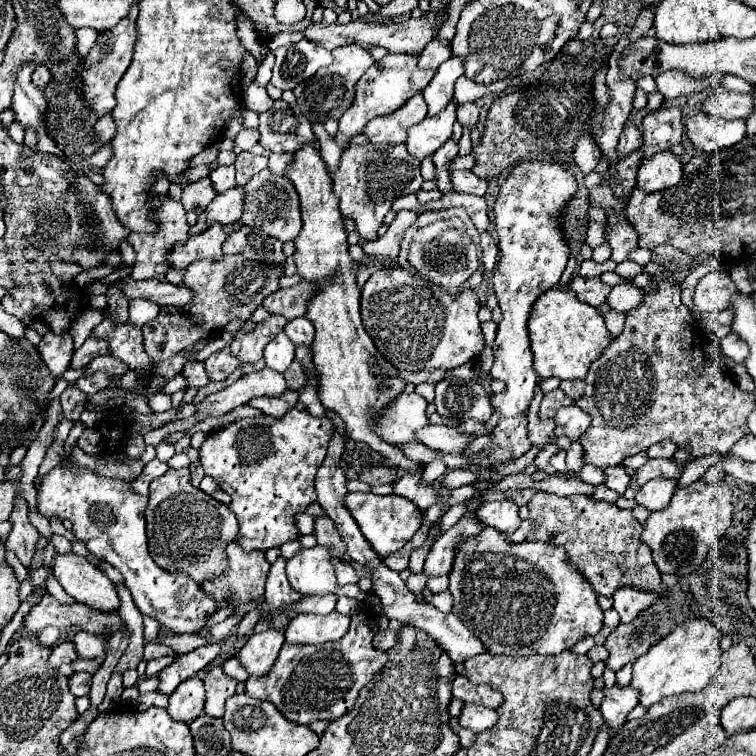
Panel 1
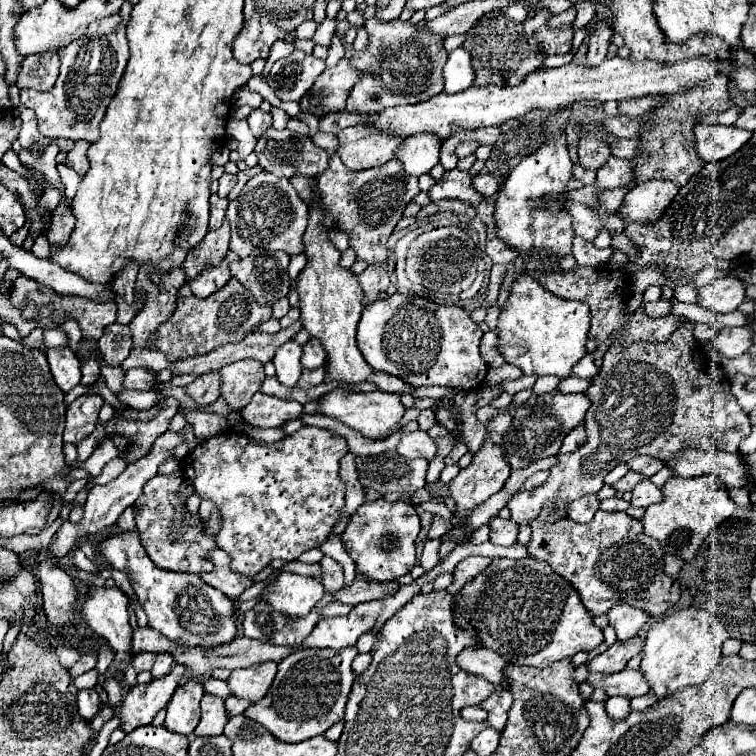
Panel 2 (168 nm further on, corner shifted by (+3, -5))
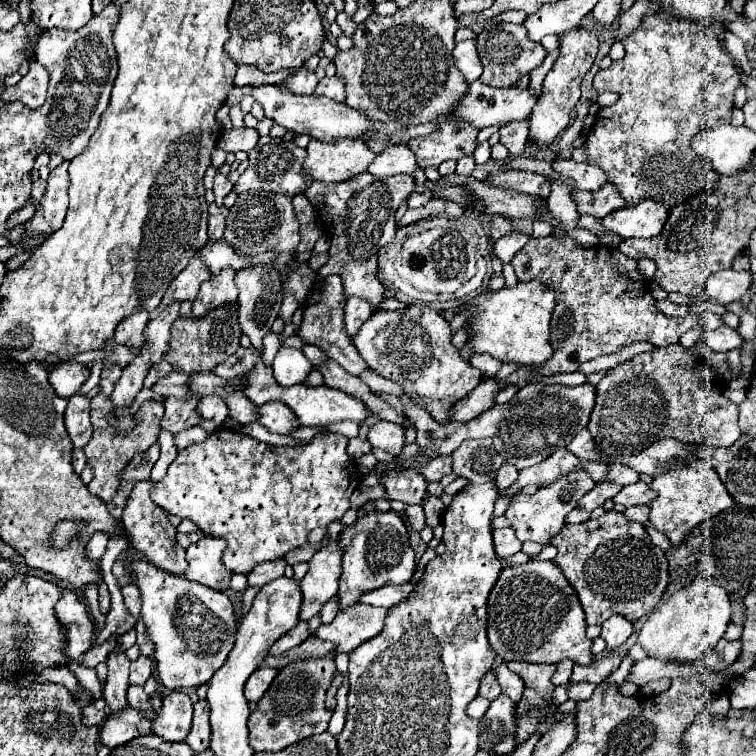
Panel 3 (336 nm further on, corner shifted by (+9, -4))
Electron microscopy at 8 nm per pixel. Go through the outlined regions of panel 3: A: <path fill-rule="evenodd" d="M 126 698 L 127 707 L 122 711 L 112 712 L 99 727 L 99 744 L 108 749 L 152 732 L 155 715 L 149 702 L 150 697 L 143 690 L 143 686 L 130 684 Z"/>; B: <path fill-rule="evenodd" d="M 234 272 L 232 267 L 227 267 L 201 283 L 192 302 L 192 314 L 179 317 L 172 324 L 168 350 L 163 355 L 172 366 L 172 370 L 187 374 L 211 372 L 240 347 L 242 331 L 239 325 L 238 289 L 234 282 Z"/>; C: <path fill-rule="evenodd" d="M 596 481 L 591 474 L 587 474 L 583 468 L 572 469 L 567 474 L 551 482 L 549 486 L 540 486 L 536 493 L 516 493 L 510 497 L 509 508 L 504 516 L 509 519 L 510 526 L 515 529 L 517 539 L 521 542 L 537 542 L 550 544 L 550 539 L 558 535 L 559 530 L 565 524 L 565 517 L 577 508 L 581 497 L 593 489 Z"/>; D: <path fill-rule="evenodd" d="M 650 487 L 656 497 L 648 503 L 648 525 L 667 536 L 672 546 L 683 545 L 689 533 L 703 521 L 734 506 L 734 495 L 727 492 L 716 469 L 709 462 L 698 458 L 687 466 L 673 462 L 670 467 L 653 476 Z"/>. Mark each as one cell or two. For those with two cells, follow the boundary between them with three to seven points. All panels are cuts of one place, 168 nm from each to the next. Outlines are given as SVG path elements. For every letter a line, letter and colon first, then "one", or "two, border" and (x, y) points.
A: two, border (128, 705), (130, 704), (135, 708), (142, 709), (152, 719)
B: two, border (236, 303), (218, 304), (202, 315), (191, 314)
C: one
D: one

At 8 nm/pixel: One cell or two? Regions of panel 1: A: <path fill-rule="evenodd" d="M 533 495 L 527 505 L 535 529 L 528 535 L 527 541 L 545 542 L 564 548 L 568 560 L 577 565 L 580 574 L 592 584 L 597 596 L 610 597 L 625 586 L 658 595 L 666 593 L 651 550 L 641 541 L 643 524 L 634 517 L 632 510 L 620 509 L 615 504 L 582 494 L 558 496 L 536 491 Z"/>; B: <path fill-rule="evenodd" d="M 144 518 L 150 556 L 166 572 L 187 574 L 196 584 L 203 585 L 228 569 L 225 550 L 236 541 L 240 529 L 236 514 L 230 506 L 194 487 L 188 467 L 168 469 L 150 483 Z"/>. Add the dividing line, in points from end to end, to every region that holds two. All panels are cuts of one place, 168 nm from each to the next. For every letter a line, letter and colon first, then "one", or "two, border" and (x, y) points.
A: one
B: one

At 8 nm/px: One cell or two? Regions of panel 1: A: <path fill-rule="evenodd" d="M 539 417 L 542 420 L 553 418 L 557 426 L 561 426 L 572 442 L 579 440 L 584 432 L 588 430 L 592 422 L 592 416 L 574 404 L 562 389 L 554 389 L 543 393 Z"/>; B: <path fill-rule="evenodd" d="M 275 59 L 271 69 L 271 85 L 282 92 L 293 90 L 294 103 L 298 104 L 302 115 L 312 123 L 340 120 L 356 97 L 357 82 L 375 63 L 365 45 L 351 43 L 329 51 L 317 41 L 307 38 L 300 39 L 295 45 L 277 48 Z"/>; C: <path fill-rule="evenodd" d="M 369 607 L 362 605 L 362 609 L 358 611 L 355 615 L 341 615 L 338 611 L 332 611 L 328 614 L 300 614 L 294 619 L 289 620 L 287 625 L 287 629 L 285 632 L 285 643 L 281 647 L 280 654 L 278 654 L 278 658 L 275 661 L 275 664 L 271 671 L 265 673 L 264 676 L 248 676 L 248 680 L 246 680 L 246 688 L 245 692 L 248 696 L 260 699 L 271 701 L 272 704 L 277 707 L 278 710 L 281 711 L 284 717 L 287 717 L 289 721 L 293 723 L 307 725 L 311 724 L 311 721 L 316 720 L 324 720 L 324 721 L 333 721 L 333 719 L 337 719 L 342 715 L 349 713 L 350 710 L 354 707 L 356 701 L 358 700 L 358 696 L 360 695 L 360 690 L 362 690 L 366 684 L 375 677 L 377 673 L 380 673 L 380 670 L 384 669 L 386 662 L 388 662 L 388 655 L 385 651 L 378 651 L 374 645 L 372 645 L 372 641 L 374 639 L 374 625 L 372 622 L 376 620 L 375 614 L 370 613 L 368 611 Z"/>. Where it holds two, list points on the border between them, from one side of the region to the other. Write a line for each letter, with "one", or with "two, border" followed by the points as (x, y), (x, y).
A: two, border (573, 404), (561, 407), (553, 418)
B: two, border (331, 51), (332, 61), (329, 64), (302, 80), (292, 89)
C: two, border (351, 616), (347, 631), (335, 640), (321, 644), (292, 644), (285, 642)

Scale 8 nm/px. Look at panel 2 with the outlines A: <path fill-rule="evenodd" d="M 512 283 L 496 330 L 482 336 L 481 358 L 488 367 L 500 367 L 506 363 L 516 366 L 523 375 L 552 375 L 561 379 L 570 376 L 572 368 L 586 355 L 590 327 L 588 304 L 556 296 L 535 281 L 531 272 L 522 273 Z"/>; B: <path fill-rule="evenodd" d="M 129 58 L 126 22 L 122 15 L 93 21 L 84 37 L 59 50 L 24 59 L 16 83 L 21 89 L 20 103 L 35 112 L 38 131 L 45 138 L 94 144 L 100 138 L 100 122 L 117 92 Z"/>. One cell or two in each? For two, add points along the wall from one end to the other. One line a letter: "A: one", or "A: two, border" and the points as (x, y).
A: two, border (496, 330), (495, 346), (505, 363)
B: two, border (56, 51), (59, 69), (53, 85), (47, 91), (39, 91), (30, 87), (21, 89)

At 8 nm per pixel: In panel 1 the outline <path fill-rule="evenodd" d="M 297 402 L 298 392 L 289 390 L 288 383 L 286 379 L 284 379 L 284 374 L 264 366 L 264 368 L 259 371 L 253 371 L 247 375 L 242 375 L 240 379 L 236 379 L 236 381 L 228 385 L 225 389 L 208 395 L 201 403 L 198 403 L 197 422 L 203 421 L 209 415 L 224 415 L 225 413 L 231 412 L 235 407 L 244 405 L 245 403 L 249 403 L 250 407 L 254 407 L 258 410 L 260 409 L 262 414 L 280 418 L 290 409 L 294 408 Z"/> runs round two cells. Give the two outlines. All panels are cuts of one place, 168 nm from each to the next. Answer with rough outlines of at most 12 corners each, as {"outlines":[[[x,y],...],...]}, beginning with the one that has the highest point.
{"outlines":[[[268,367],[242,375],[197,404],[197,422],[221,416],[252,398],[289,391]],[[298,392],[254,397],[249,406],[280,418],[294,408]]]}

